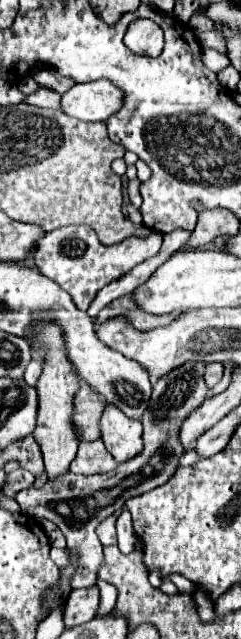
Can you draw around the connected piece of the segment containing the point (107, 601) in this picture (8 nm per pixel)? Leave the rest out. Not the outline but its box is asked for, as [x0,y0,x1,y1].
[96,579,118,618]

